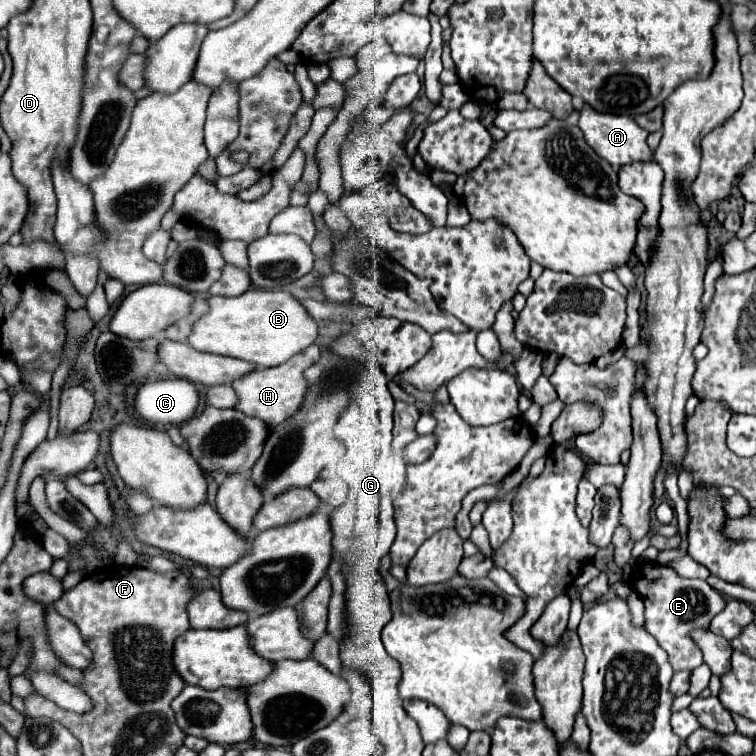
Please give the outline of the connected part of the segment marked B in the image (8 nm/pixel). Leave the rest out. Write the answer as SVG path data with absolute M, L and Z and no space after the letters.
M248 290L236 298L210 296L208 306L208 314L194 322L188 344L200 352L240 358L260 368L282 364L292 358L292 354L308 348L318 334L316 322L290 292Z

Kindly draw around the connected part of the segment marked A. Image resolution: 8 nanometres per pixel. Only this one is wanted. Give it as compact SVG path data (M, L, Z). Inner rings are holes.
M584 104L580 110L580 120L578 120L580 130L584 132L584 140L594 148L594 152L610 162L614 168L620 168L624 164L640 162L640 160L652 160L652 152L646 144L648 132L640 128L632 118L622 116L622 114L608 114L608 112L596 112L592 106Z

